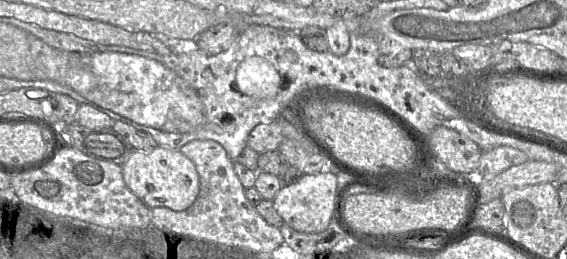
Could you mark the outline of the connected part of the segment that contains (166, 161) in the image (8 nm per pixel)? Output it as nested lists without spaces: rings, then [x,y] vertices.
[[[154,146],[150,150],[132,151],[122,164],[122,173],[126,186],[150,209],[186,210],[199,194],[200,179],[196,167],[179,150]]]

